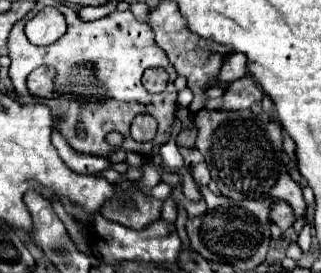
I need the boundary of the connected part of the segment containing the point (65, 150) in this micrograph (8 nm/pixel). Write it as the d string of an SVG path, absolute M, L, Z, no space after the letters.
M53 131L51 135L51 141L56 151L60 153L62 161L72 169L72 171L78 171L78 173L90 173L90 175L98 175L102 173L104 169L110 169L110 161L106 157L94 157L94 155L82 155L82 153L76 153L68 141L64 137L60 137L58 131Z

